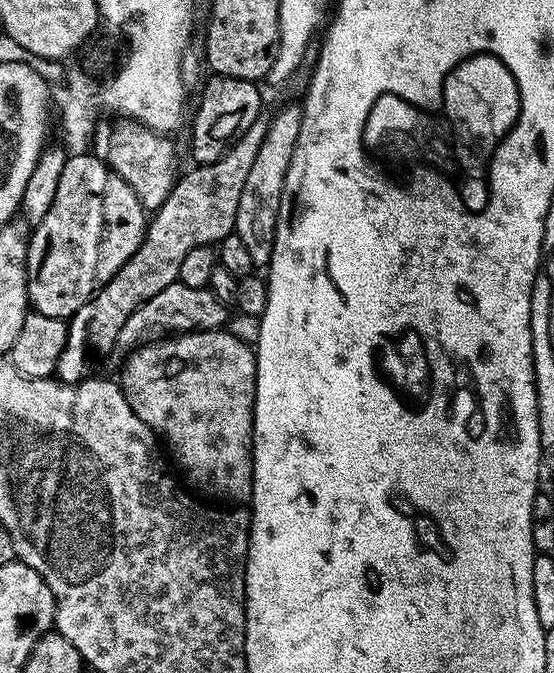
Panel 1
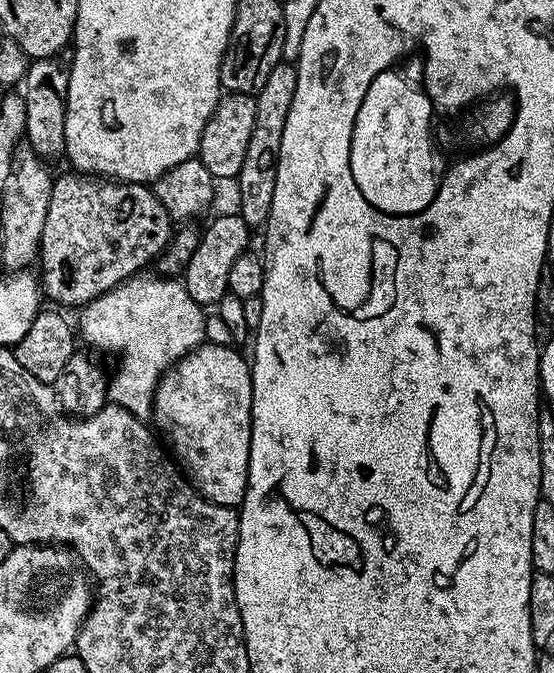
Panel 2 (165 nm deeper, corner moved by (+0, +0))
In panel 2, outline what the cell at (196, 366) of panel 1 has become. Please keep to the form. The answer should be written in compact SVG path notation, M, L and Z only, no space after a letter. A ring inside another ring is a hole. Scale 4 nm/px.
M205 342L176 361L175 365L160 377L156 393L152 395L151 419L156 420L155 427L159 435L172 443L171 451L175 459L184 460L183 471L195 481L196 491L210 502L239 509L248 489L252 437L252 370L249 361L243 360L234 349L235 347L227 344Z

